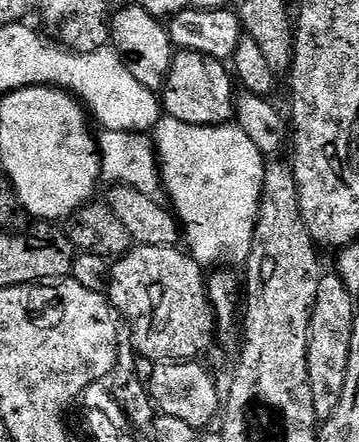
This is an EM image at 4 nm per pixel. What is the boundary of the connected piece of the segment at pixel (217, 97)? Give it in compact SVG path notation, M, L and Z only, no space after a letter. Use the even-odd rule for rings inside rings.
M200 52L174 53L171 69L161 89L161 108L177 122L193 126L226 124L235 115L237 84L224 61Z

